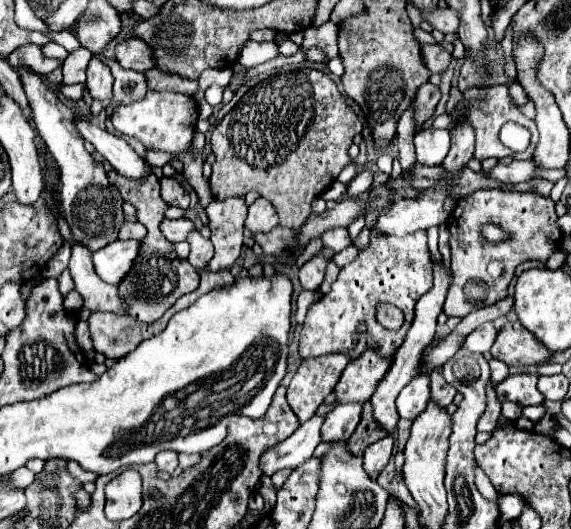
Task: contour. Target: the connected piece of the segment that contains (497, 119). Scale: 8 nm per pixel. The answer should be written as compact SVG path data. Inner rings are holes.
M500 84L500 86L471 87L470 90L463 92L463 99L458 103L457 108L464 108L464 102L472 102L472 104L478 106L478 108L472 108L472 110L468 112L469 121L475 130L476 142L474 158L476 158L476 160L504 158L504 156L512 156L514 160L528 160L528 158L532 158L534 148L536 148L536 142L538 142L536 124L534 124L534 120L530 120L530 118L526 118L526 116L522 114L522 110L520 110L518 104L512 102L510 90L508 90L506 84ZM510 120L516 122L516 124L520 124L520 126L524 126L524 128L528 128L528 130L532 132L532 142L530 142L530 146L528 146L524 152L518 152L518 154L512 152L512 150L506 148L506 146L500 142L500 138L498 138L498 132L500 132L502 124L506 124L506 122L510 122Z

